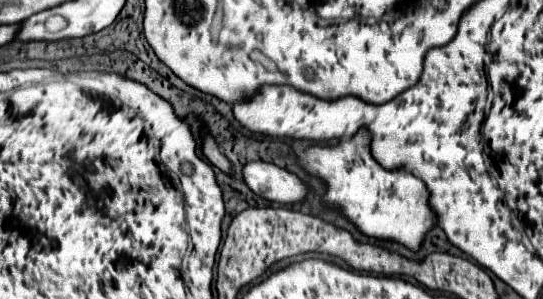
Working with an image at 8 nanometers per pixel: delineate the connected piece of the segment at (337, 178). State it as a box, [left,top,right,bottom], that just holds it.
[299,130,433,250]

